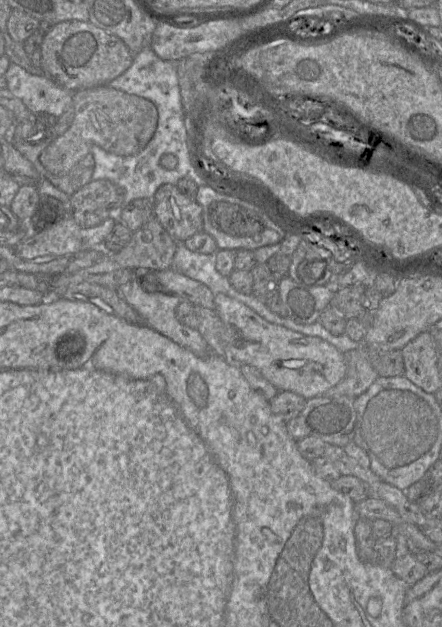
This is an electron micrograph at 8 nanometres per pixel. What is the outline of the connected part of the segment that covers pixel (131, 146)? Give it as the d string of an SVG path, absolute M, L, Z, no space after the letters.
M108 85L81 89L73 92L73 104L58 117L53 134L42 143L16 142L16 149L26 157L42 178L55 187L72 196L92 180L95 159L91 147L98 145L104 150L123 156L136 155L153 138L158 122L158 111L154 103L147 98L129 94Z

